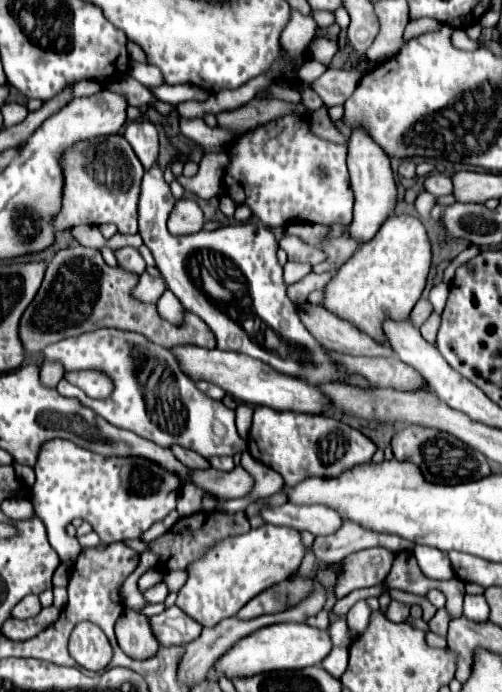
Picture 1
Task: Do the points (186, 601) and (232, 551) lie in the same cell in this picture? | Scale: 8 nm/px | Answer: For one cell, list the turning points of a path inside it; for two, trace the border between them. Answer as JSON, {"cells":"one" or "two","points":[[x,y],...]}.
{"cells":"one","points":[[199,588],[226,584]]}

